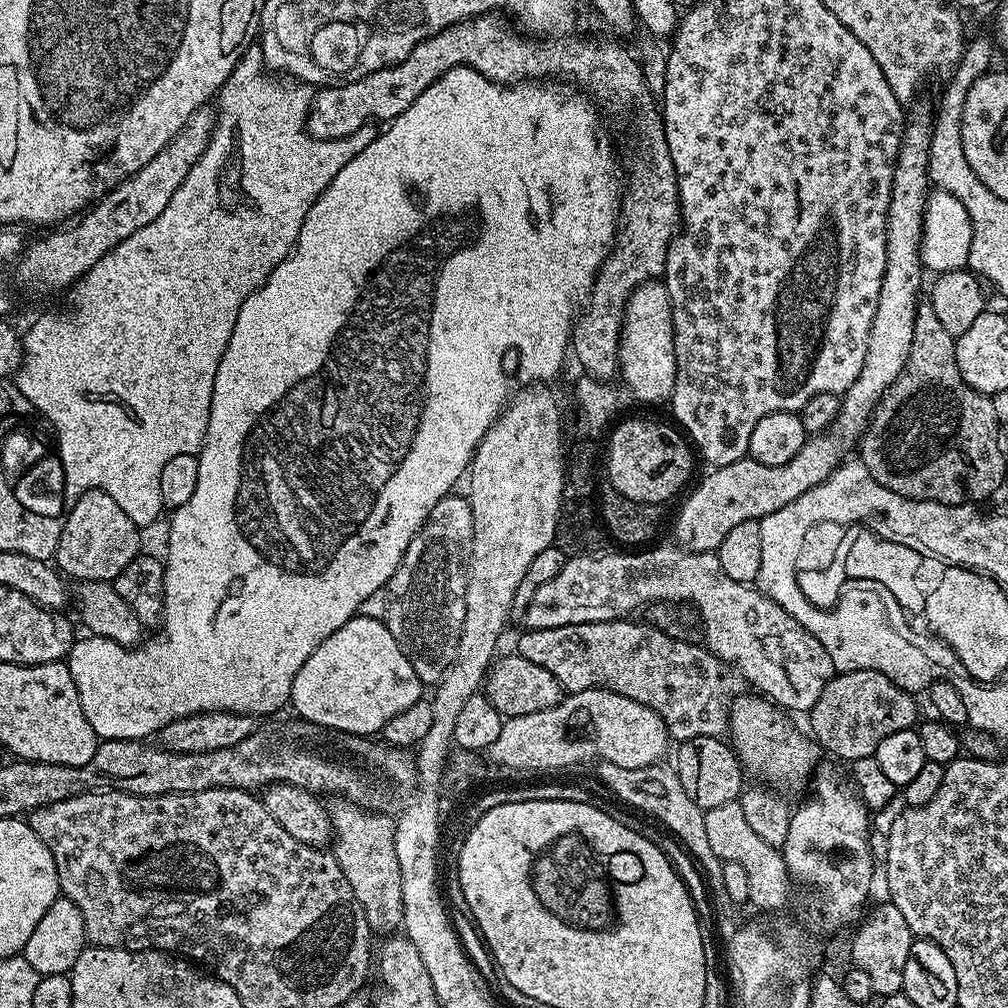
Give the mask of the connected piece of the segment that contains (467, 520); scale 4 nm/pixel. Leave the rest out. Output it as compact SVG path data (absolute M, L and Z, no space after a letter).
M449 494L443 496L438 502L438 506L434 506L434 510L430 510L428 521L416 531L414 538L410 542L410 546L406 550L406 554L402 558L402 562L398 566L398 570L392 579L386 585L388 593L388 614L386 623L390 634L394 634L394 638L398 642L398 646L406 654L406 658L410 662L410 666L414 666L414 674L418 674L421 685L435 686L439 683L440 679L446 673L446 668L454 662L455 655L458 652L460 631L463 628L463 619L466 616L466 582L468 581L468 554L472 542L472 511L468 505L467 499L463 495L456 496L457 494Z

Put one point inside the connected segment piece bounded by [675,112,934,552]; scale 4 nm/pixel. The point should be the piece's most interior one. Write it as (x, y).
(746, 490)

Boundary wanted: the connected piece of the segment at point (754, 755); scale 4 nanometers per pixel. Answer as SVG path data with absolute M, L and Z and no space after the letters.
M759 694L744 695L737 695L728 709L728 732L736 757L751 775L753 772L760 779L757 781L785 793L803 793L821 763L820 745L807 731L796 729L795 722L788 720L792 718L785 709Z

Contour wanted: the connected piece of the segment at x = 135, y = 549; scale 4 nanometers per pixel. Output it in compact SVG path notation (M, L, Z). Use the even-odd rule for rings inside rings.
M86 490L86 494L71 501L63 521L54 564L65 577L73 581L111 582L118 578L118 574L122 574L128 563L134 562L134 558L141 555L141 529L136 527L130 514L126 514L126 510L122 510L122 506L118 506L118 502L114 502L114 498L102 490Z

